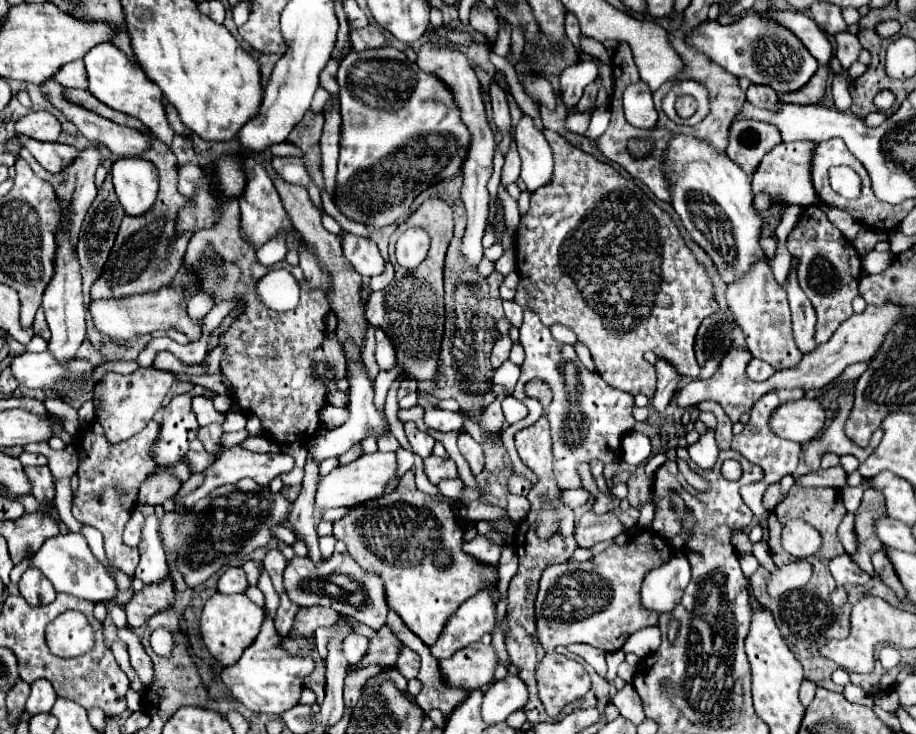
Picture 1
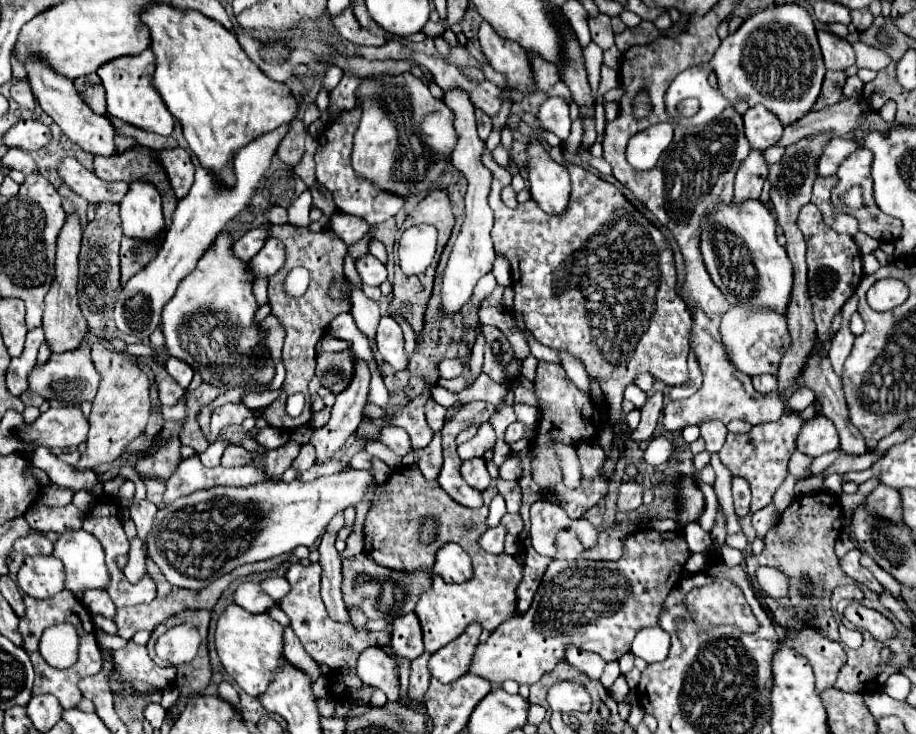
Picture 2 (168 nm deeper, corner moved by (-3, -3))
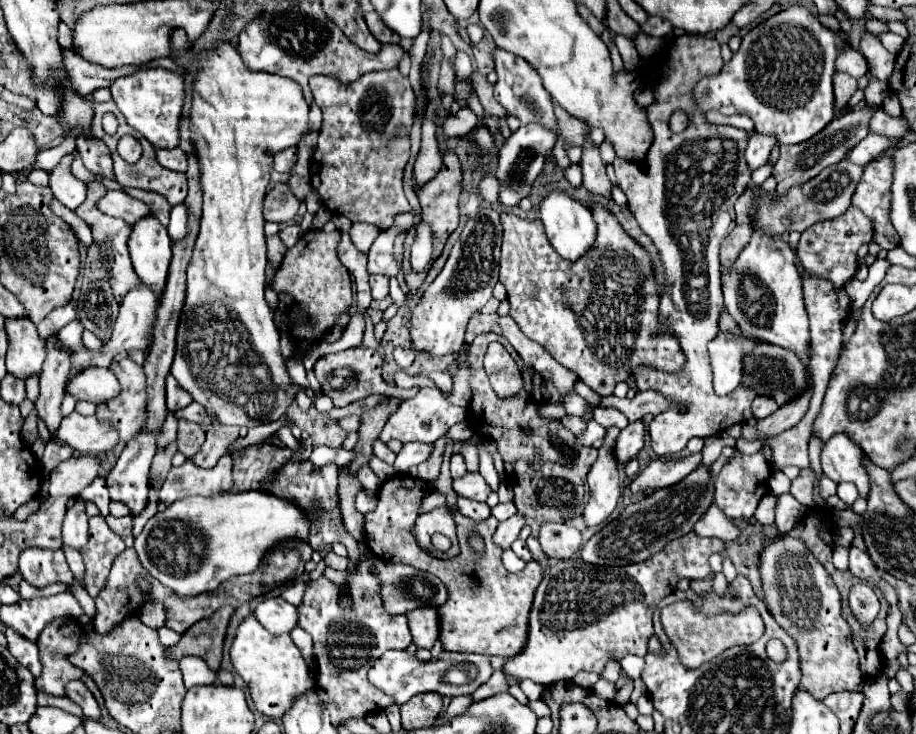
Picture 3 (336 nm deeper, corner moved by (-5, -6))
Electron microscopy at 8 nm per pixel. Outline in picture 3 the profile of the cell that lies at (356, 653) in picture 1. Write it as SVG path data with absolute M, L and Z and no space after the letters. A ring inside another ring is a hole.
M389 650L385 652L381 658L377 658L371 668L369 668L369 682L373 686L377 686L379 690L383 690L385 694L389 694L397 704L405 704L411 696L421 694L421 692L437 692L441 696L453 698L453 696L461 696L461 694L471 694L479 684L487 682L493 670L479 670L477 666L491 666L487 656L453 656L453 654L443 654L439 660L431 658L429 662L419 662L415 656L409 656L405 652L399 650ZM445 666L461 666L459 670L463 670L467 674L467 682L465 684L443 684L443 678L447 676L447 668Z

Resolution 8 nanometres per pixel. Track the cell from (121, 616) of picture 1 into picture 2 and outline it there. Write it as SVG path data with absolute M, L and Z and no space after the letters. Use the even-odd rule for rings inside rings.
M89 589L83 593L83 605L91 611L91 613L101 613L103 617L113 619L111 615L115 615L115 605L111 603L109 595L101 589Z

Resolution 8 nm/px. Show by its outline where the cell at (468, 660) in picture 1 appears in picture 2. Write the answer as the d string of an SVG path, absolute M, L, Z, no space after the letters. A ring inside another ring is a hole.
M645 531L635 533L627 539L625 553L619 561L551 561L529 611L501 623L491 633L487 643L481 643L477 647L471 673L489 679L491 683L503 683L507 679L513 679L519 685L533 685L543 675L551 673L559 661L565 659L565 651L569 645L575 645L581 651L593 651L601 655L607 663L617 661L621 655L631 651L631 641L639 629L647 625L657 625L657 617L663 609L665 597L683 575L683 563L687 563L687 555L691 555L691 551L681 531Z

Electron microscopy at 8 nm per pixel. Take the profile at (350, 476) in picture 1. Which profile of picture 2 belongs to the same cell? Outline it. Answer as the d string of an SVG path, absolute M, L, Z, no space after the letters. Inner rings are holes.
M351 469L319 477L311 483L299 479L291 483L263 481L249 487L195 491L157 511L145 551L171 585L201 589L239 565L267 561L291 553L299 545L311 547L321 537L329 519L337 511L355 507L373 481L371 471Z

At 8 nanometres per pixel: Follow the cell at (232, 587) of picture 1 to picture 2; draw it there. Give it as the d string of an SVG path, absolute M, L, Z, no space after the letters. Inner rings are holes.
M241 583L235 591L235 603L241 605L249 613L267 613L275 605L279 605L275 599L271 599L259 585L255 583Z

